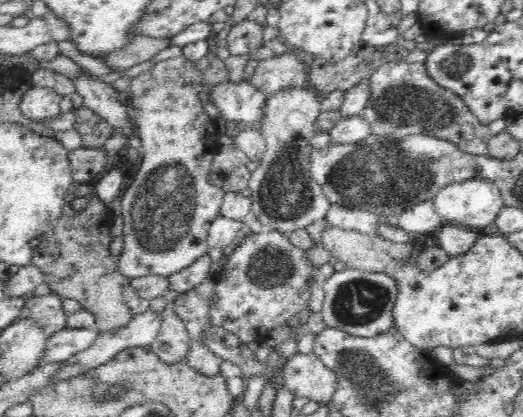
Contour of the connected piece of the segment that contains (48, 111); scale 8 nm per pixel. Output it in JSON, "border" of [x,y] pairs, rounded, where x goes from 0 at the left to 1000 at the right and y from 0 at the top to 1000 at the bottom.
{"border":[[[63,206],[42,230],[38,264],[55,288],[90,293],[117,271],[120,228],[94,209]]]}

